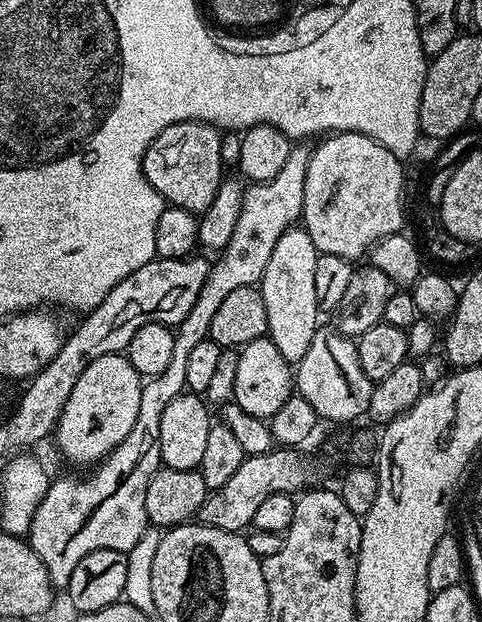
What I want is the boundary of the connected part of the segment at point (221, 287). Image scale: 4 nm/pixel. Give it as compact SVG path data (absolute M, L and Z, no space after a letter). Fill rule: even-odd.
M300 147L293 148L290 159L286 159L286 164L282 166L282 171L274 175L274 179L269 181L257 181L249 184L242 195L242 211L238 211L238 223L234 223L234 233L230 235L230 241L226 247L219 250L217 261L211 262L206 283L202 283L202 291L198 291L198 299L194 301L194 307L190 307L190 315L182 319L180 324L175 326L174 351L170 358L170 367L162 371L162 375L150 377L144 381L142 387L142 399L138 402L138 419L134 419L134 427L130 427L130 435L114 447L107 457L87 470L85 477L80 477L75 481L72 477L60 477L51 482L42 499L38 503L38 511L34 511L34 519L30 523L26 540L32 546L32 550L46 563L46 571L50 575L53 586L57 590L67 590L70 583L70 575L74 575L74 567L90 551L118 551L119 553L130 552L139 543L142 535L150 528L150 522L146 515L146 487L150 487L150 479L155 475L157 469L161 468L160 448L158 447L158 431L162 428L162 415L166 412L166 407L170 399L174 399L179 393L186 389L186 362L194 351L197 343L209 340L208 328L210 319L214 319L214 314L218 312L218 307L222 304L222 299L230 295L238 287L247 285L259 286L262 275L266 271L266 263L270 263L270 255L274 251L274 246L278 239L288 229L293 228L304 216L304 180L308 170L309 150Z

